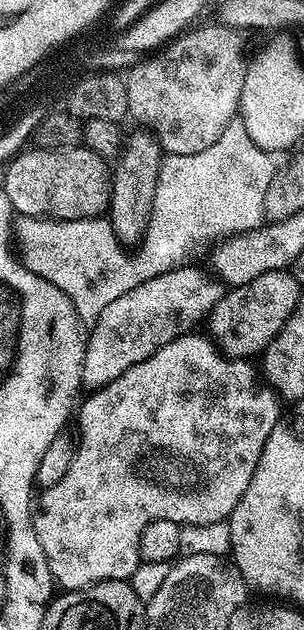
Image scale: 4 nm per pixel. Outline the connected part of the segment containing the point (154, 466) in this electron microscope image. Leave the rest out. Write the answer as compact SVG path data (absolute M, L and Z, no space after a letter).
M193 332L193 333L191 333L191 334L182 334L182 335L180 335L180 337L178 337L178 338L176 338L176 339L174 339L174 341L172 341L172 342L171 342L171 343L170 343L170 344L166 344L166 345L165 345L165 346L163 346L163 347L162 347L162 348L158 348L158 352L154 352L154 356L150 356L150 357L149 357L149 358L147 358L147 359L146 359L146 360L142 360L142 361L141 361L141 362L139 362L139 363L138 363L138 364L134 364L134 368L130 368L130 369L129 369L129 370L127 370L127 371L126 371L126 372L122 372L122 376L118 376L118 380L110 380L110 384L106 384L106 385L105 385L105 386L102 386L102 387L99 387L99 388L96 388L96 389L93 389L93 390L92 390L92 391L91 391L91 393L89 393L89 394L92 394L92 395L90 395L90 396L89 396L89 398L88 398L88 399L86 399L86 398L87 398L87 397L85 397L85 398L84 398L84 399L83 399L83 401L81 401L81 402L80 402L80 403L79 403L79 406L78 406L78 418L79 418L79 414L80 414L80 439L79 439L79 438L78 438L78 437L77 437L77 438L76 438L76 439L75 439L75 442L74 442L74 449L73 449L73 452L72 452L72 459L71 459L71 460L70 460L70 468L66 468L66 476L62 476L62 480L58 480L58 484L54 484L54 485L53 485L53 486L49 486L49 487L47 487L47 489L45 489L45 490L44 490L44 491L43 491L43 493L41 493L41 494L44 494L44 495L42 495L42 496L41 496L41 498L40 498L40 510L39 510L39 506L38 506L38 509L37 509L37 510L36 510L36 511L35 511L35 518L34 518L34 520L33 520L33 524L34 524L34 528L35 528L35 529L36 529L36 530L37 530L37 536L38 536L38 541L39 541L39 543L40 543L40 544L42 544L42 551L43 551L43 552L44 552L44 553L45 553L45 554L46 554L46 556L47 556L47 557L48 557L48 562L49 562L49 568L50 568L50 572L51 572L51 573L52 573L52 579L53 579L53 581L54 581L54 582L55 582L55 585L56 585L56 586L57 586L57 587L59 587L59 589L60 589L60 590L61 590L61 591L64 591L64 592L67 592L67 591L70 591L70 590L84 590L84 589L85 589L85 588L86 588L86 587L88 587L88 586L92 586L92 585L93 585L93 584L94 584L94 583L96 583L96 582L122 582L122 581L125 581L125 580L128 580L128 579L131 579L131 576L132 576L132 574L133 574L133 572L135 572L135 570L137 570L137 569L138 569L138 567L140 567L140 564L141 564L141 561L140 561L140 541L141 541L141 540L142 540L142 528L146 528L146 524L150 524L150 523L151 523L151 522L153 522L153 521L154 521L154 520L174 520L174 521L175 521L175 522L179 522L179 523L180 523L180 525L181 525L181 527L186 527L186 526L198 526L198 525L200 525L200 524L214 524L214 523L215 523L215 522L223 522L223 521L225 521L225 520L227 520L227 519L229 519L229 518L231 518L231 517L232 517L232 513L233 513L233 512L234 512L234 508L235 508L235 507L236 507L236 505L237 505L237 504L238 504L238 500L242 500L242 496L243 496L243 495L244 495L244 493L245 493L245 492L246 492L246 488L250 488L250 480L251 480L251 479L252 479L252 477L253 477L253 476L254 476L254 472L255 472L255 471L256 471L256 469L257 469L257 468L258 468L258 460L259 460L259 459L260 459L260 457L261 457L261 456L262 456L262 448L266 448L266 440L267 440L267 439L268 439L268 437L269 437L269 436L270 436L270 432L274 432L274 428L275 428L275 427L276 427L276 426L277 426L277 425L278 425L278 424L279 424L279 422L280 422L280 419L281 419L281 417L282 417L282 411L280 411L280 404L282 404L282 402L281 402L281 399L280 399L280 398L279 398L279 397L278 397L278 394L277 394L277 392L276 392L276 390L274 390L274 389L273 389L273 388L272 388L272 386L270 386L270 385L269 385L269 384L268 384L268 382L267 382L267 381L264 381L264 380L261 380L261 382L256 382L256 372L257 372L257 376L258 376L258 370L257 370L257 367L256 367L256 370L255 370L255 368L254 368L254 367L252 367L252 366L251 366L251 365L252 365L252 364L253 364L253 363L252 363L252 362L251 362L251 361L249 361L249 359L247 359L247 358L230 358L230 357L228 357L228 355L227 355L227 354L225 354L225 353L224 353L224 351L223 351L223 350L221 350L221 349L220 349L220 347L219 347L219 346L217 346L217 345L216 345L216 343L215 343L215 342L213 342L213 341L212 341L212 339L211 339L211 337L208 337L208 336L205 336L205 335L204 335L204 338L203 338L203 336L202 336L202 335L200 335L200 332Z

